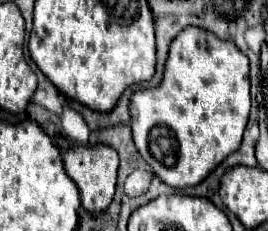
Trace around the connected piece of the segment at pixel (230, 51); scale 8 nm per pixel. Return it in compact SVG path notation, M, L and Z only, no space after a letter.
M187 26L171 42L169 56L163 70L163 80L155 88L137 90L129 102L129 126L133 130L133 142L155 176L165 184L187 188L199 184L209 172L217 168L229 154L241 146L243 130L249 118L249 60L231 42L217 38L203 28Z

